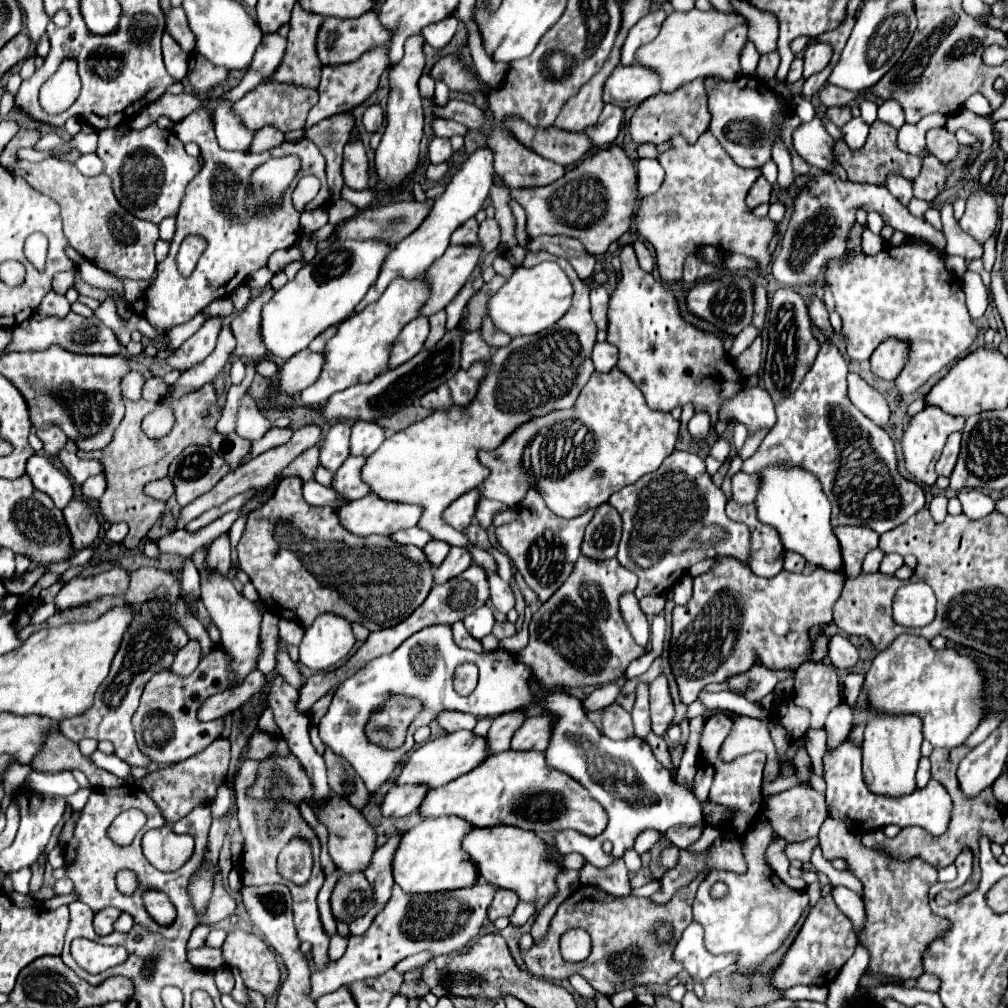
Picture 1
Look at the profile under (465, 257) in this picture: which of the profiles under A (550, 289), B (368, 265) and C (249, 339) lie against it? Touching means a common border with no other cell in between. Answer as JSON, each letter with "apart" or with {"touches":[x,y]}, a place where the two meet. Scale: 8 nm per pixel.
{"A":"apart","B":"apart","C":"apart"}

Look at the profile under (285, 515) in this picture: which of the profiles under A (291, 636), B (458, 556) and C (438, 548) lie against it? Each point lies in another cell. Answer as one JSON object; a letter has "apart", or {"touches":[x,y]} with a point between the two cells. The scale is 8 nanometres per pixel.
{"A":{"touches":[294,621]},"B":{"touches":[432,576]},"C":{"touches":[427,559]}}

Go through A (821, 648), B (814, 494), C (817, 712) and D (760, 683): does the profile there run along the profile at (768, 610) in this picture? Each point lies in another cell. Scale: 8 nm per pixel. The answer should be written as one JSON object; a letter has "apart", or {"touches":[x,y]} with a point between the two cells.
{"A":{"touches":[812,649]},"B":{"touches":[829,569]},"C":{"touches":[801,664]},"D":{"touches":[777,668]}}

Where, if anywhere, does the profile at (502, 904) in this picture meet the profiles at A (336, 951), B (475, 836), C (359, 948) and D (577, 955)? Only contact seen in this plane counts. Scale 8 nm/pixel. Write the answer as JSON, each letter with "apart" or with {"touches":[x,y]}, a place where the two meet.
{"A":"apart","B":{"touches":[512,890]},"C":{"touches":[491,902]},"D":"apart"}

